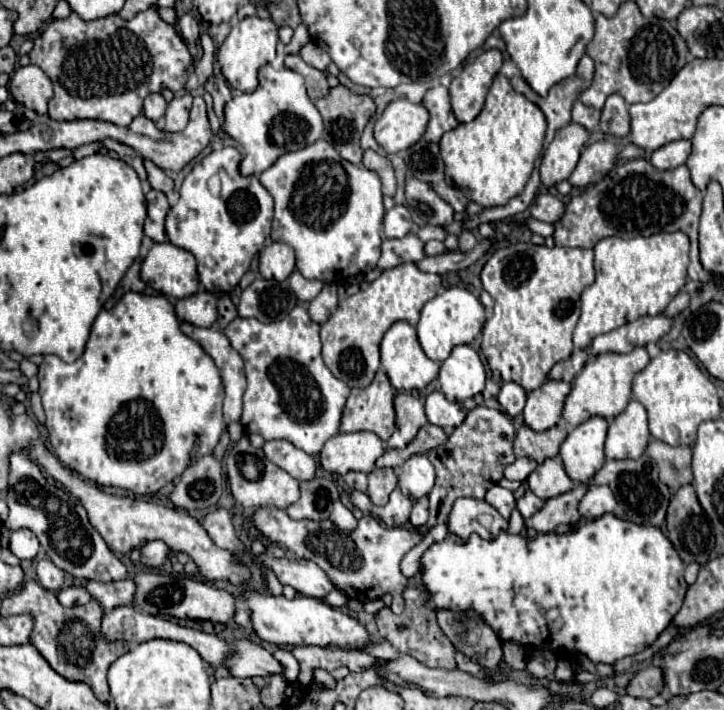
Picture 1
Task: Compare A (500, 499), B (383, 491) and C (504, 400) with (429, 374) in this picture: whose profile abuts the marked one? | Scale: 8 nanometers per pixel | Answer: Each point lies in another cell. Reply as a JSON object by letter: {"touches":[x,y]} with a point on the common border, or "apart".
{"A":"apart","B":"apart","C":"apart"}

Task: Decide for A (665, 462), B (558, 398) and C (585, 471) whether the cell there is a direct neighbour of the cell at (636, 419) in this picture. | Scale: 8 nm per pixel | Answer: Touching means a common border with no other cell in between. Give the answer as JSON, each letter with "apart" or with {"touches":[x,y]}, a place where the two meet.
{"A":{"touches":[646,445]},"B":"apart","C":{"touches":[604,442]}}

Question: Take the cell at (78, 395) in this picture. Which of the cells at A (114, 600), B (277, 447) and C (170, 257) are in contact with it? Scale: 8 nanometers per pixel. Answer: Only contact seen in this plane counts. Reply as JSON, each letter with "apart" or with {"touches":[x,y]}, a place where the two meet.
{"A":"apart","B":"apart","C":{"touches":[164,294]}}

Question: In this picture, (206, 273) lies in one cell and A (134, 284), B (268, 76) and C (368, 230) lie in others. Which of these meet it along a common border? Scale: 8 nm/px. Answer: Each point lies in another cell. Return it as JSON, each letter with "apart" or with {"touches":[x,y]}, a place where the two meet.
{"A":"apart","B":{"touches":[239,166]},"C":{"touches":[273,204]}}

